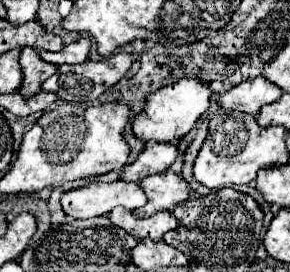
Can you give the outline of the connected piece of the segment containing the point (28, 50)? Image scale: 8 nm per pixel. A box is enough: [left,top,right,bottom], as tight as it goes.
[20,47,56,97]

